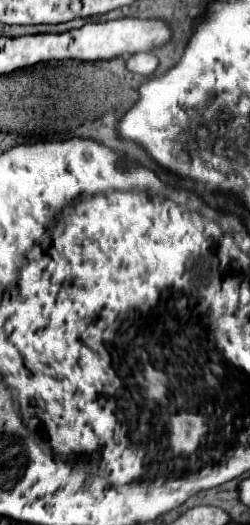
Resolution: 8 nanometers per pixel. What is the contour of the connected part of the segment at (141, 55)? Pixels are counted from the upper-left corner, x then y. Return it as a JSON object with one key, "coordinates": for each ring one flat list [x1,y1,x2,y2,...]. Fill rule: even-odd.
{"coordinates":[[136,52,136,54,130,54,126,58,126,66,128,66,130,72,150,76,158,66,158,58,154,54,150,54,150,52]]}

